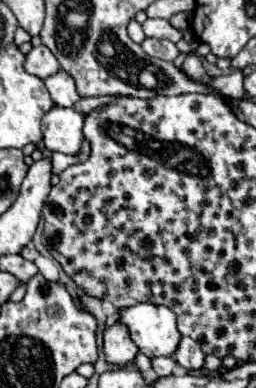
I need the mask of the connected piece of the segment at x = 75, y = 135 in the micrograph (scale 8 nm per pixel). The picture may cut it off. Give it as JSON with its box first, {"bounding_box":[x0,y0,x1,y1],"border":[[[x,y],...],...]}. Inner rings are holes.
{"bounding_box":[43,108,83,154],"border":[[[53,108],[43,116],[43,140],[51,152],[77,154],[83,140],[83,114],[75,108]]]}

